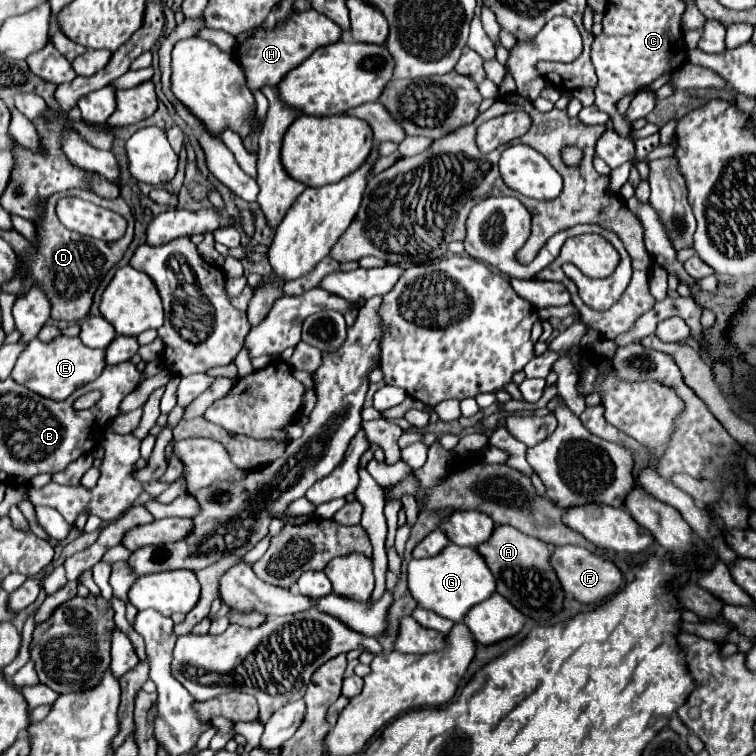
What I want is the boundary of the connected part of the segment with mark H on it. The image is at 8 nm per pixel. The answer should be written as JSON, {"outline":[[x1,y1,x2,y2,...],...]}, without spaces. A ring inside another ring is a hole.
{"outline":[[306,10,290,16,284,24,276,24,274,30,258,30,252,38,238,44,238,62,246,72,248,88,258,90,264,84,280,82,292,68,300,66,316,48,334,44,342,38,342,28,328,20,328,16,318,14,316,10]]}

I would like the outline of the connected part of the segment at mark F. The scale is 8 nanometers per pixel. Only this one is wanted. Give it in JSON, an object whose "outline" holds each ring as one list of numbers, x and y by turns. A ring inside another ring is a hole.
{"outline":[[558,546,552,554,552,566,562,582,564,592,570,592,582,604,594,604,612,596,622,586,622,572,616,564,594,556,580,546]]}

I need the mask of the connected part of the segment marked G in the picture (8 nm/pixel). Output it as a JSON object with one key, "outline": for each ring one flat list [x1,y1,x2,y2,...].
{"outline":[[450,542,438,556,412,560,408,564,408,588,422,608,428,608,456,624,472,606,488,600,488,596,496,592,496,580,476,548,462,548]]}

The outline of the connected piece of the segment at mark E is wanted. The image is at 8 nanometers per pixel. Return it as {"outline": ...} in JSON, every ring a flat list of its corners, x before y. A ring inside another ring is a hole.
{"outline":[[58,336,50,344,42,344,38,338,34,338,26,350,18,356,18,362,12,370,12,378,26,386,28,390,52,398,52,400,64,400,68,398,76,388,96,380,100,372,104,370,106,360,104,360,104,350,92,350,82,344,78,338,68,338,68,336]]}

